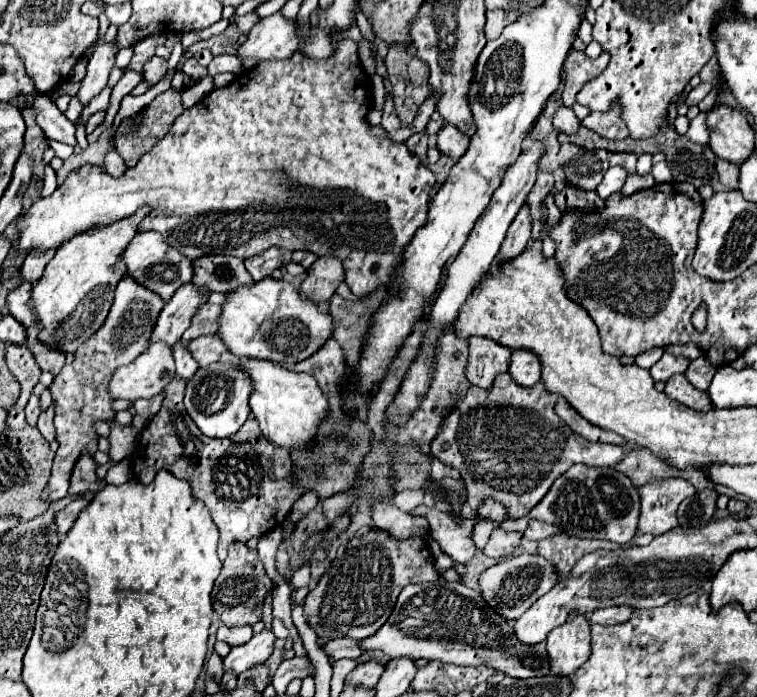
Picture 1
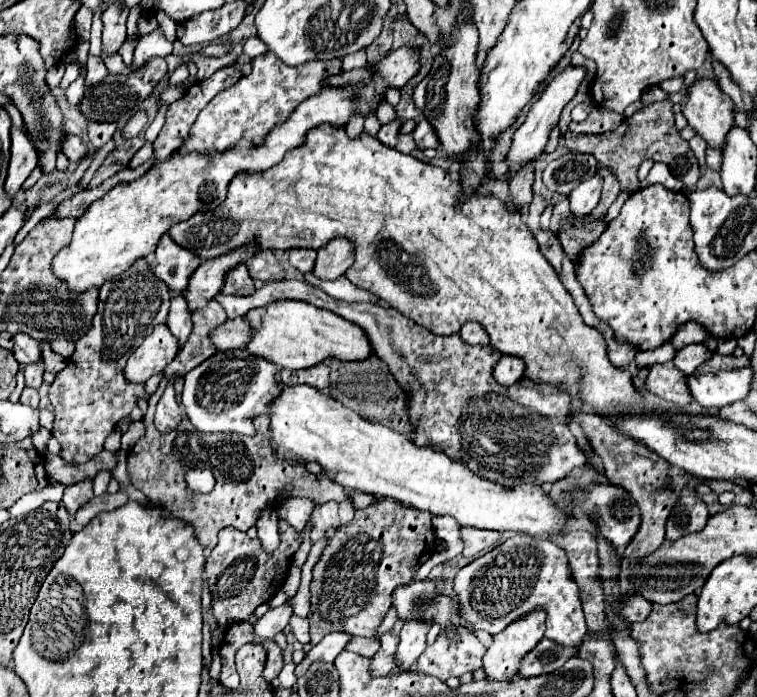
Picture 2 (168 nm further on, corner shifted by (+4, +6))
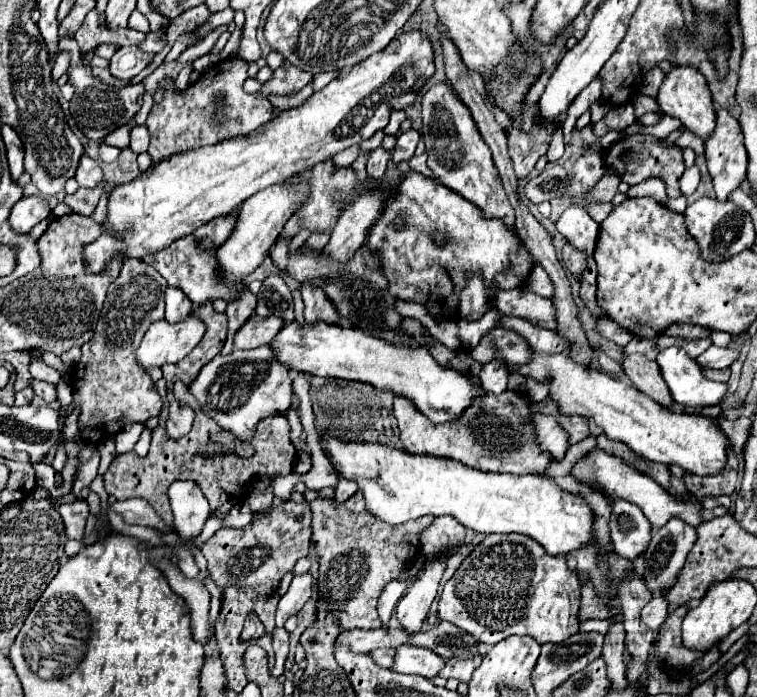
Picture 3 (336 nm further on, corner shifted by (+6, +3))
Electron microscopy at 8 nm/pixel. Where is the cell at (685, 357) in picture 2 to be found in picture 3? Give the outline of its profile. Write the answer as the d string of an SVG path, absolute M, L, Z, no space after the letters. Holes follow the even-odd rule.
M711 345L703 355L697 357L697 363L701 367L709 367L709 369L727 369L731 367L735 361L739 359L739 349L721 349Z

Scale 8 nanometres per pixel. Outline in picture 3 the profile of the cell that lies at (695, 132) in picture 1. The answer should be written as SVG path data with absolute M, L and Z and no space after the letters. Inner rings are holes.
M693 165L691 169L687 169L679 181L679 189L681 189L681 195L691 195L699 185L699 169L697 165Z

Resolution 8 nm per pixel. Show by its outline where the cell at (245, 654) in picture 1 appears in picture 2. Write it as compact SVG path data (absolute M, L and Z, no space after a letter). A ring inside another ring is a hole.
M287 604L279 606L279 608L271 608L263 618L257 620L255 636L259 636L261 640L273 640L289 624L291 614L293 614L293 610Z

